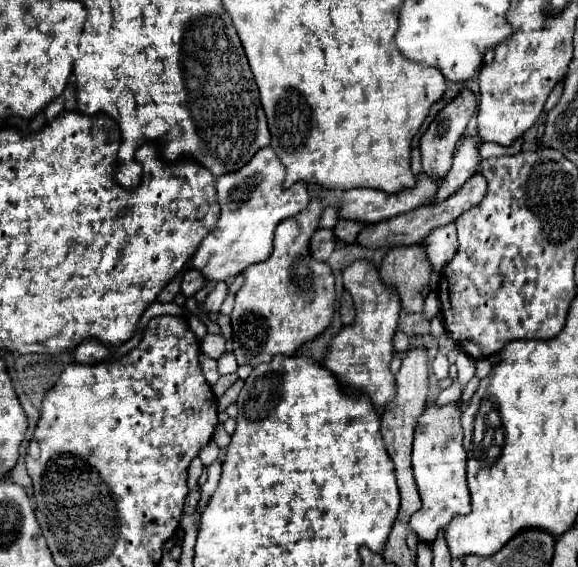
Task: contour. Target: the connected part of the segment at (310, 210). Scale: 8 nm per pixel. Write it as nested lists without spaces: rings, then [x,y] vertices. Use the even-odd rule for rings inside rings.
[[[313,197],[297,217],[281,221],[281,227],[275,229],[271,257],[259,261],[257,265],[249,265],[249,269],[245,269],[243,273],[245,283],[235,295],[235,309],[231,313],[233,345],[235,345],[233,353],[237,357],[237,363],[249,363],[255,367],[259,363],[269,363],[277,353],[293,355],[305,341],[311,341],[329,325],[335,313],[335,279],[331,267],[327,263],[313,261],[313,255],[309,253],[309,241],[313,233],[319,229],[321,213],[323,213],[323,201],[321,197]]]

